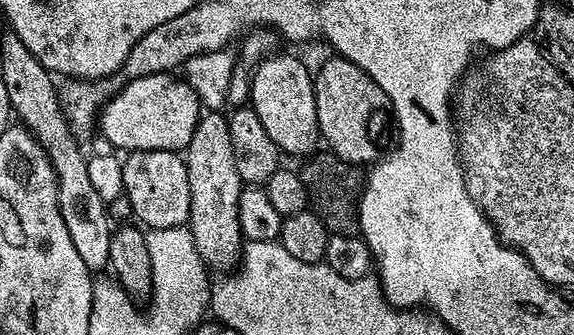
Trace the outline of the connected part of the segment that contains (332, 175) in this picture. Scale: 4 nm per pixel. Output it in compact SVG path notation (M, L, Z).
M328 150L321 151L310 155L302 163L306 164L300 165L299 168L301 181L307 190L308 207L320 218L323 226L327 226L327 230L332 235L358 235L361 227L359 222L361 190L365 187L366 173L358 165L347 162L343 158L333 155Z

